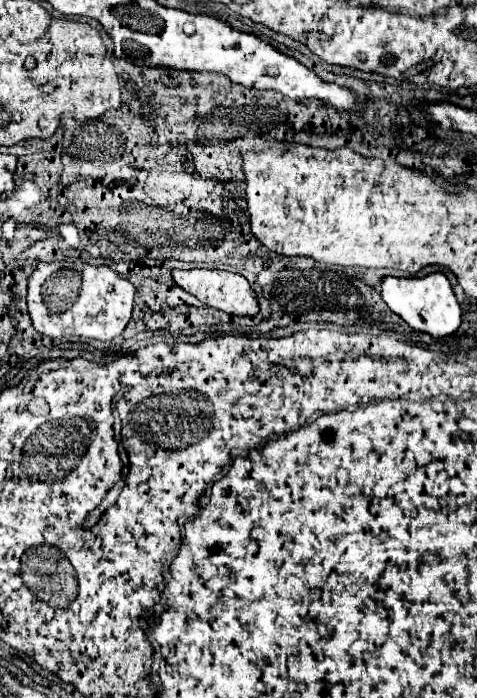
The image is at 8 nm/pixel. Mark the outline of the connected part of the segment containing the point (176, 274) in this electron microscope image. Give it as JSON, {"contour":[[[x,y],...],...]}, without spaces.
{"contour":[[[194,268],[194,270],[174,270],[172,272],[174,282],[184,288],[186,292],[194,294],[200,302],[204,302],[210,308],[222,310],[226,314],[244,314],[244,316],[256,316],[258,314],[258,300],[256,292],[252,290],[250,282],[236,274],[236,272],[224,272],[224,270],[204,270],[204,268]]]}

